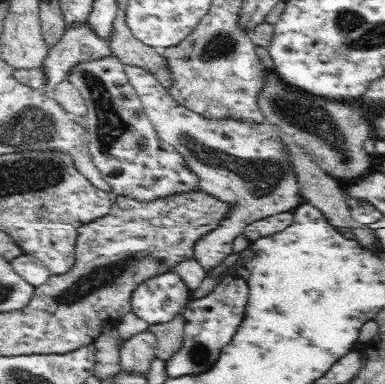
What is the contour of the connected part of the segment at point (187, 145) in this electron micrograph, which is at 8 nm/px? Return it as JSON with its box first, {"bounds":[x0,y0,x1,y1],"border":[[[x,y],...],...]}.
{"bounds":[124,65,304,274],"border":[[[124,65],[124,71],[159,137],[185,157],[186,166],[197,176],[198,190],[230,204],[230,216],[195,246],[194,258],[206,274],[213,273],[229,254],[233,254],[233,242],[249,224],[280,213],[293,212],[304,203],[297,175],[291,170],[283,143],[287,138],[277,131],[277,127],[271,123],[250,123],[237,119],[209,120],[177,104],[168,89],[145,69]]]}

